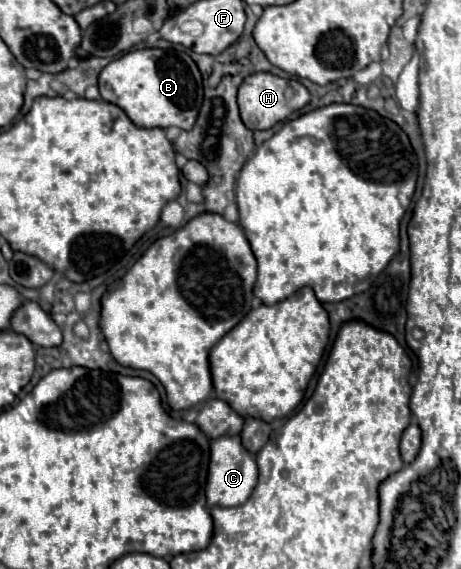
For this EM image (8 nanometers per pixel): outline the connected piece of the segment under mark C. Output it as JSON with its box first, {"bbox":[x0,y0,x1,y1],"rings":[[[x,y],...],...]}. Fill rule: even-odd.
{"bbox":[206,436,258,506],"rings":[[[222,436],[210,442],[210,466],[208,466],[208,478],[206,478],[206,506],[238,506],[246,502],[250,492],[256,486],[258,468],[254,462],[254,456],[248,454],[242,444],[240,436]]]}

